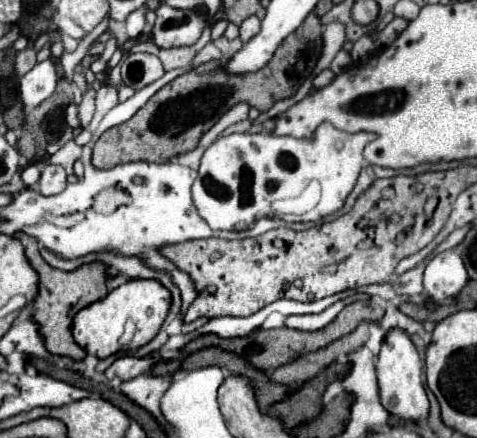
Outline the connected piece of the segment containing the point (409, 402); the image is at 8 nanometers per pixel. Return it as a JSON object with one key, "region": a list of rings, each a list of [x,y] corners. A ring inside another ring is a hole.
{"region":[[[394,327],[386,333],[382,349],[378,353],[376,371],[378,371],[380,393],[382,393],[382,405],[386,405],[386,411],[390,415],[402,421],[418,421],[428,417],[428,397],[422,385],[422,361],[406,331]]]}

